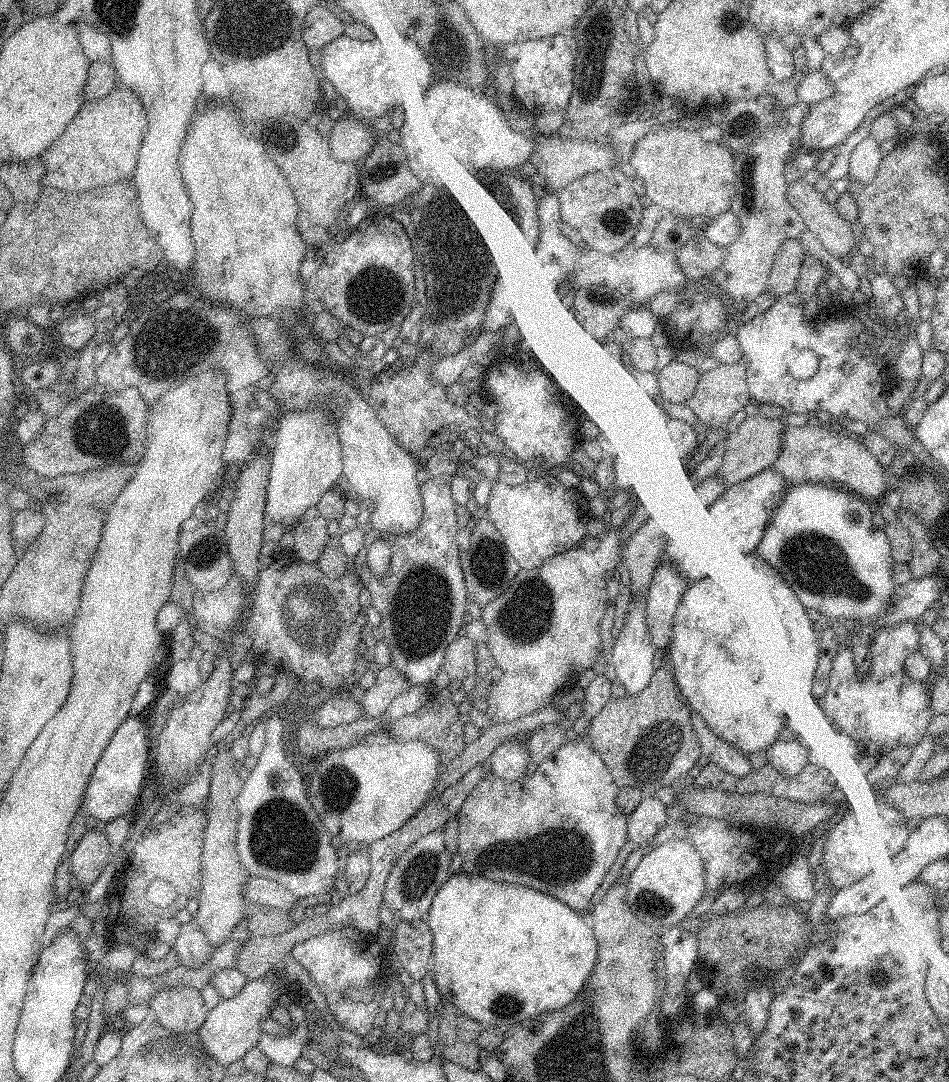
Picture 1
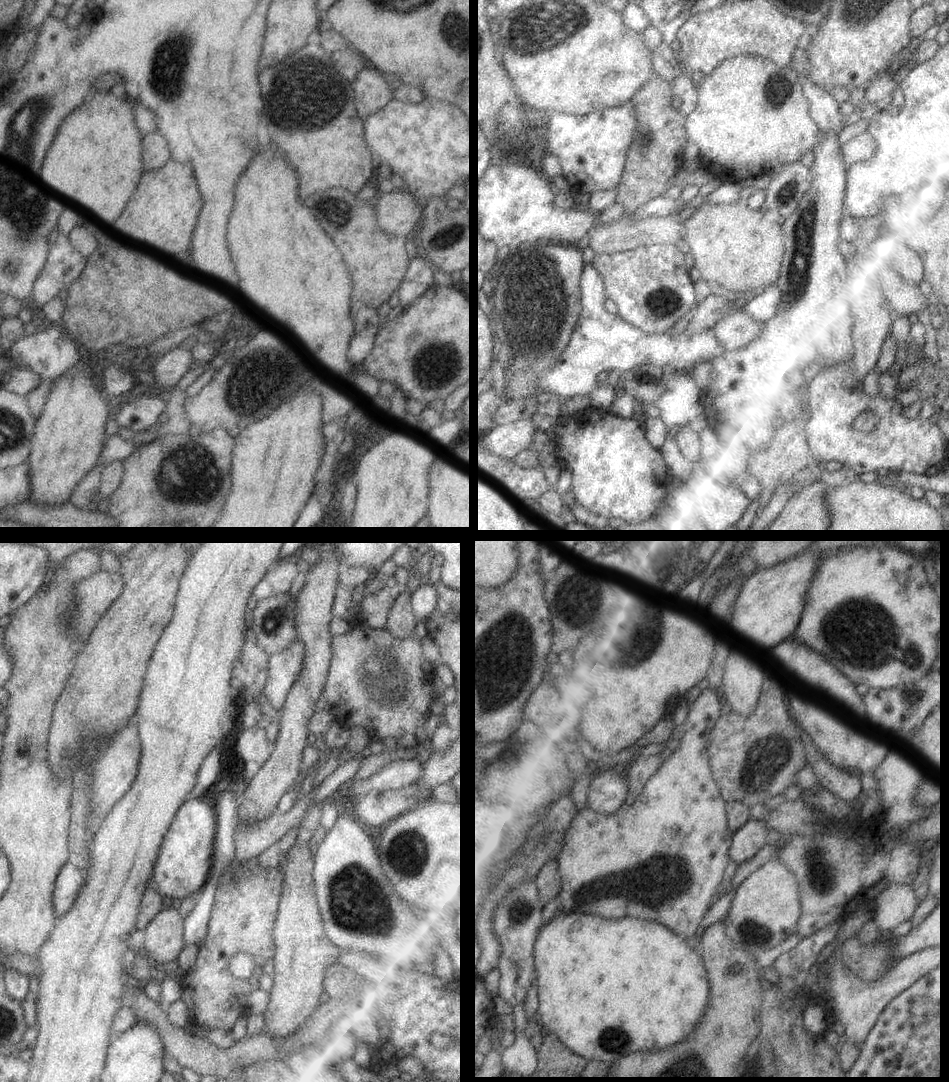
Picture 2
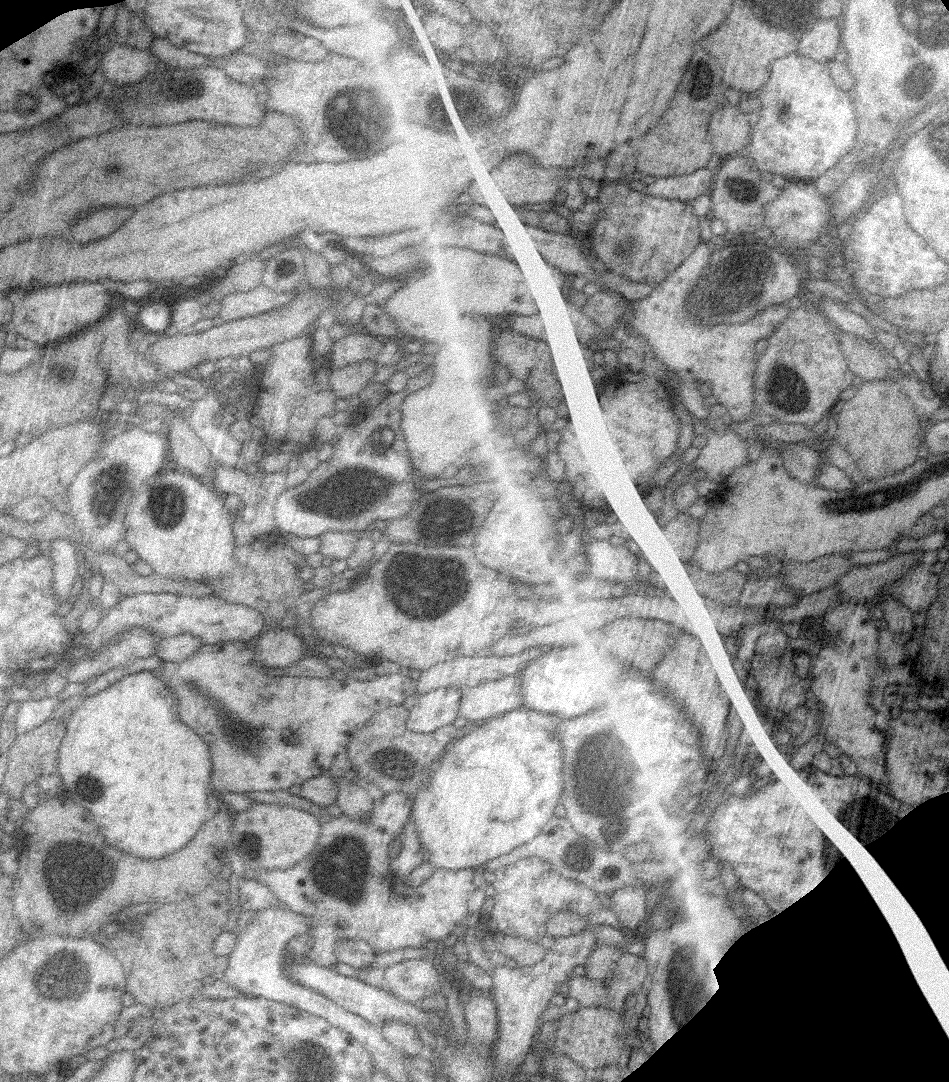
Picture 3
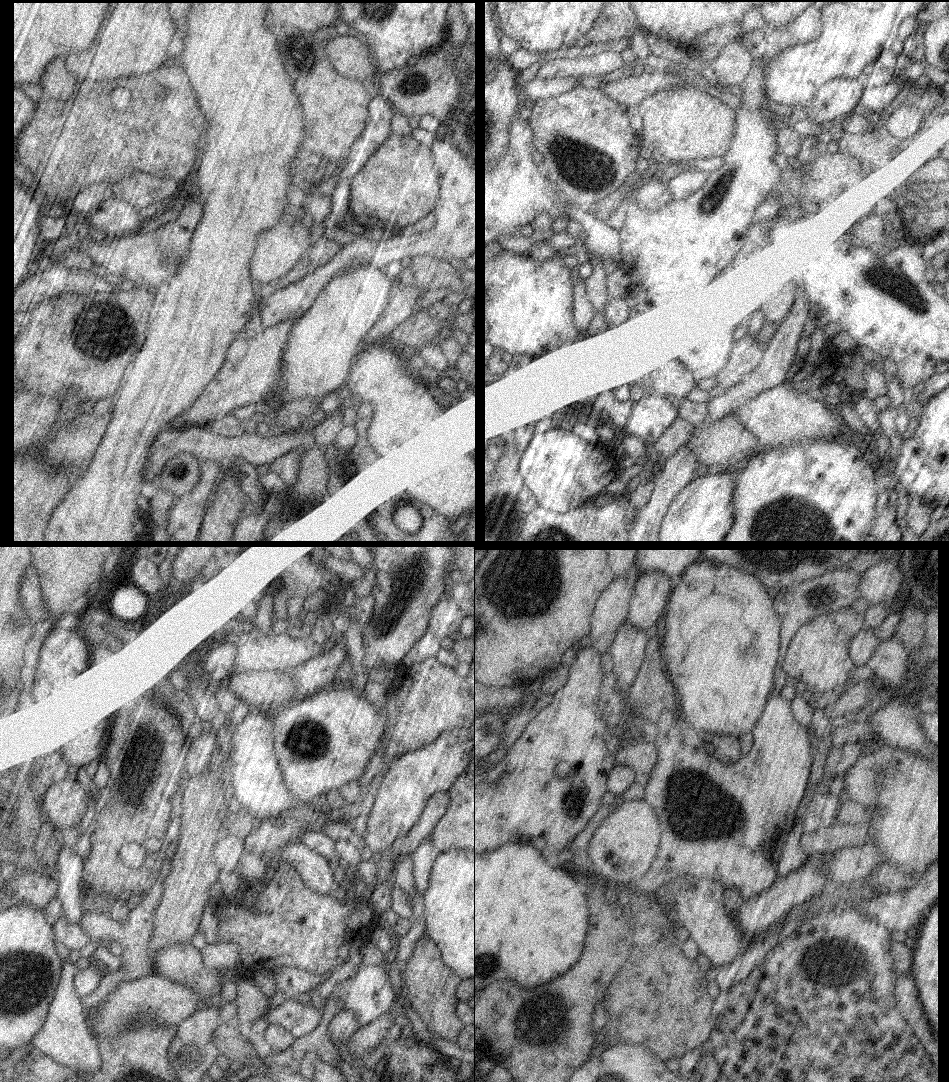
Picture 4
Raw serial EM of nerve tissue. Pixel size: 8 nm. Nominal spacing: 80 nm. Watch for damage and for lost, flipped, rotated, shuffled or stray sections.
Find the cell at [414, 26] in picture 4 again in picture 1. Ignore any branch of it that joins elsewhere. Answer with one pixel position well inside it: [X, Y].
[372, 77]

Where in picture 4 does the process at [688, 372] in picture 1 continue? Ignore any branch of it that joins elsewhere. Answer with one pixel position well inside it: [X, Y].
[668, 377]

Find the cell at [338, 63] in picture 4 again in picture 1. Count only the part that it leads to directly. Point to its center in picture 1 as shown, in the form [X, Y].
[349, 140]

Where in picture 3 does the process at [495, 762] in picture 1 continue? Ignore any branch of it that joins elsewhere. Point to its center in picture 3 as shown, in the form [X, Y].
[278, 647]

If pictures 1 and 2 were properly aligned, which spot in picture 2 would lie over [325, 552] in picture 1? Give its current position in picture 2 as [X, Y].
[400, 609]

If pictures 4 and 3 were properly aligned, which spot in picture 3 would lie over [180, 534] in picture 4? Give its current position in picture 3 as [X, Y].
[227, 304]

